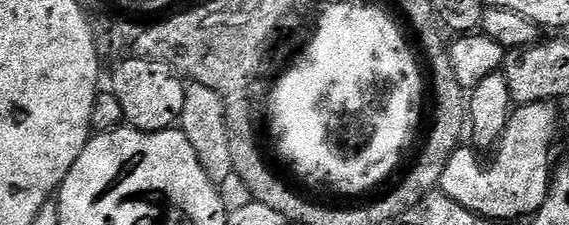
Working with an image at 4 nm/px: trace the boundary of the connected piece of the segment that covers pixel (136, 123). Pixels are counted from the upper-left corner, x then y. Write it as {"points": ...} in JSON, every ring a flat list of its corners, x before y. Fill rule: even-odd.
{"points":[[145,58,123,59,114,69,112,90,116,98,120,98,124,121,129,127,145,132,159,132,165,128,173,128,181,121,186,84,174,69,158,60]]}

